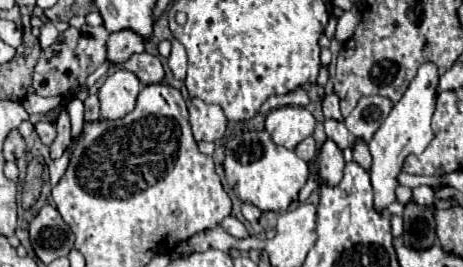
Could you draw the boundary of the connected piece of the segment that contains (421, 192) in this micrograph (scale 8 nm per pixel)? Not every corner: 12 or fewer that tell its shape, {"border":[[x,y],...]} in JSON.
{"border":[[414,188],[412,202],[420,206],[434,204],[432,188]]}

